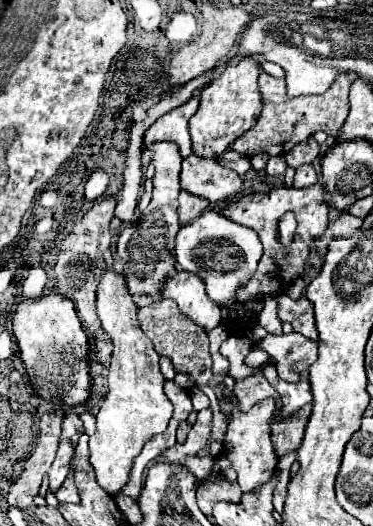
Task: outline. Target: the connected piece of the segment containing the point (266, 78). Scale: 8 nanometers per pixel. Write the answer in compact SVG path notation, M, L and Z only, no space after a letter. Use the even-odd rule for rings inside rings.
M263 72L259 76L259 90L263 94L261 116L259 116L257 124L249 132L245 132L241 138L237 138L237 142L233 142L231 150L239 152L243 156L253 156L257 152L285 154L295 144L299 144L305 138L313 136L317 130L323 130L329 136L335 136L337 130L343 126L347 114L349 114L349 88L351 88L351 78L347 74L341 74L333 82L333 86L321 96L289 98L283 80L273 78L267 72Z

